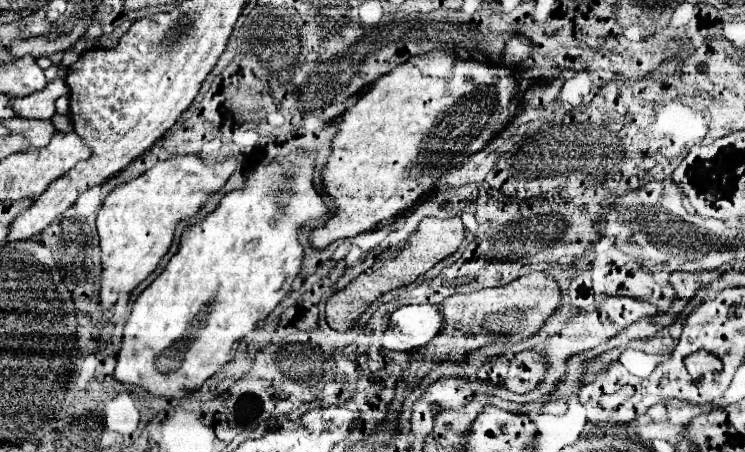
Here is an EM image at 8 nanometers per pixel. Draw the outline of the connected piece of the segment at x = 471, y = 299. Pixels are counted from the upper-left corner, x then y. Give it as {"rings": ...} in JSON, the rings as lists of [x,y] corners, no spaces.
{"rings":[[[546,272],[526,274],[506,286],[480,290],[472,294],[456,294],[450,296],[444,304],[440,304],[440,312],[446,318],[446,326],[422,350],[478,350],[488,344],[488,334],[494,336],[534,336],[544,322],[560,308],[560,286],[554,276]]]}

